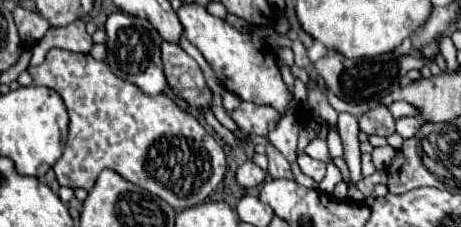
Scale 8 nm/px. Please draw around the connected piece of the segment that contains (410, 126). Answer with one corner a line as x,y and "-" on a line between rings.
402,117
402,119
396,119
396,131
404,137
404,139
410,139
418,133
418,129
422,127
422,121
420,119
414,119
414,117

